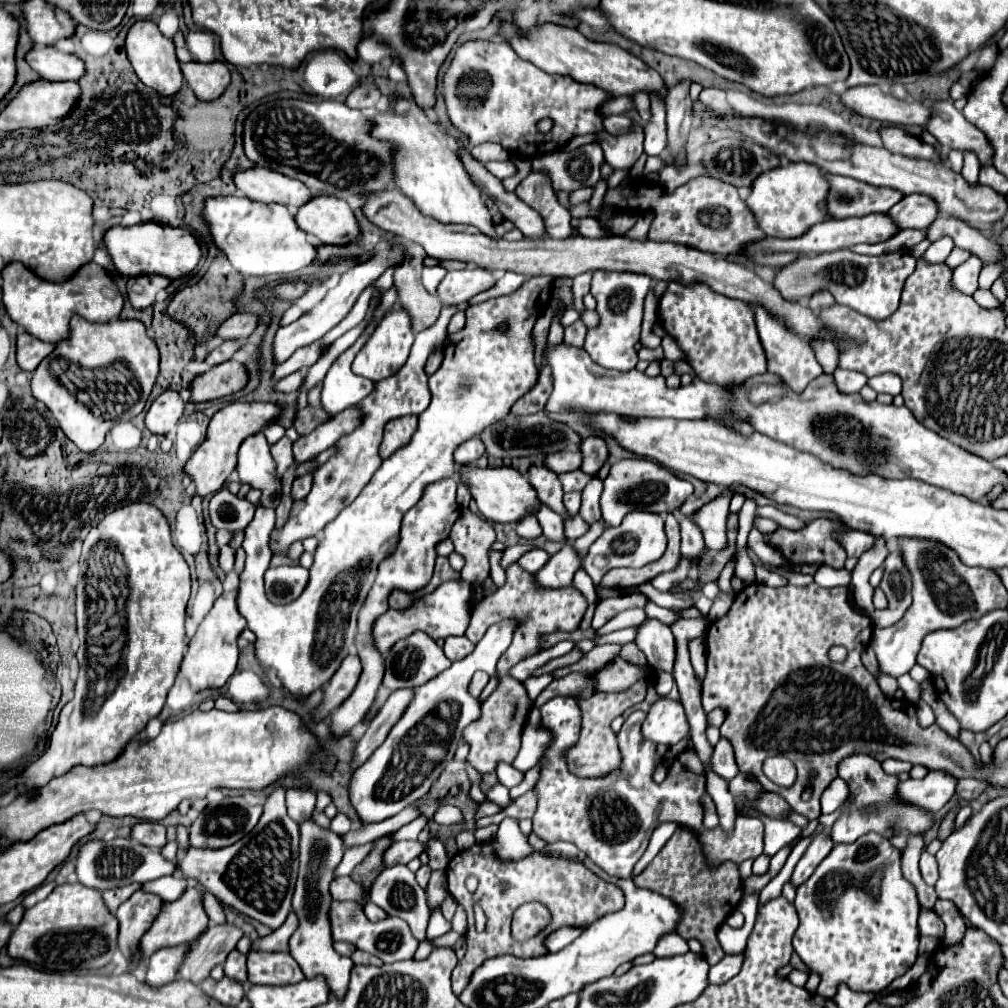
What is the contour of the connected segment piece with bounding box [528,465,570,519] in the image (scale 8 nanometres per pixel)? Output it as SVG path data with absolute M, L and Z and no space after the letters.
M532 465L528 469L528 481L536 489L536 493L538 493L540 501L544 501L544 505L548 505L552 511L556 511L564 519L570 517L564 507L564 501L562 501L564 493L562 493L562 485L560 485L556 473L546 469L544 465Z

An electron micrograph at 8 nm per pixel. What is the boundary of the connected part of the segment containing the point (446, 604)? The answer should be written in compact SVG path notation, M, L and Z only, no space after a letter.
M462 577L450 579L442 583L440 587L436 587L436 591L420 599L414 599L410 607L400 609L400 611L388 609L386 613L382 613L372 625L372 643L376 649L380 649L380 653L388 653L388 649L396 641L408 637L416 629L428 633L432 639L440 639L440 637L446 639L450 635L462 635L468 629L470 615L472 615L472 583L464 581Z

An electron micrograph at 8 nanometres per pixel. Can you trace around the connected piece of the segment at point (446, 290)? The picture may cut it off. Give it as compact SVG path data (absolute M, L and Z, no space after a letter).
M462 269L462 271L448 271L448 275L438 285L436 293L442 305L460 305L480 291L494 287L496 279L486 269Z

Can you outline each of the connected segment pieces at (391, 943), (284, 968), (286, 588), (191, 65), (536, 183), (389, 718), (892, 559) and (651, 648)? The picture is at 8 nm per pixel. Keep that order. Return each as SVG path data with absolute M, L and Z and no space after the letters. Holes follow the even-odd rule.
M332 901L330 909L328 909L328 917L330 917L330 925L332 925L332 939L334 941L346 941L352 943L356 949L366 951L370 955L380 957L384 963L394 963L394 961L402 961L402 959L412 959L414 951L418 949L418 941L414 939L414 935L410 933L410 927L406 921L398 919L398 917L388 917L380 923L372 923L364 909L360 907L360 903L356 901Z
M248 953L248 981L260 985L288 985L304 979L304 973L288 953Z
M302 565L270 567L266 571L266 597L272 603L290 603L308 583L308 569Z
M188 61L180 63L180 69L194 95L202 101L212 101L220 97L230 83L230 71L222 61Z
M530 173L526 179L518 183L516 195L542 215L548 237L566 239L570 235L572 215L566 207L560 205L552 187L548 185L548 179L544 179L544 175Z
M396 689L396 691L392 691L386 705L370 721L368 731L358 741L354 763L352 763L354 767L360 767L374 753L374 749L382 745L382 741L388 737L388 733L396 725L396 721L404 715L404 711L406 711L406 707L410 705L412 699L414 699L414 689Z
M892 551L886 557L882 567L878 567L872 573L870 583L874 587L878 587L878 583L882 581L880 587L886 593L888 607L886 609L874 609L870 613L870 621L872 621L874 627L890 627L890 625L894 625L896 621L900 621L900 617L906 613L906 609L912 603L910 573L908 573L908 569L904 569L904 563L900 561L898 551ZM882 573L884 573L884 577L882 577Z
M646 619L636 627L636 639L634 643L638 649L646 655L648 663L656 671L668 671L672 673L674 667L674 639L668 629L658 619Z

